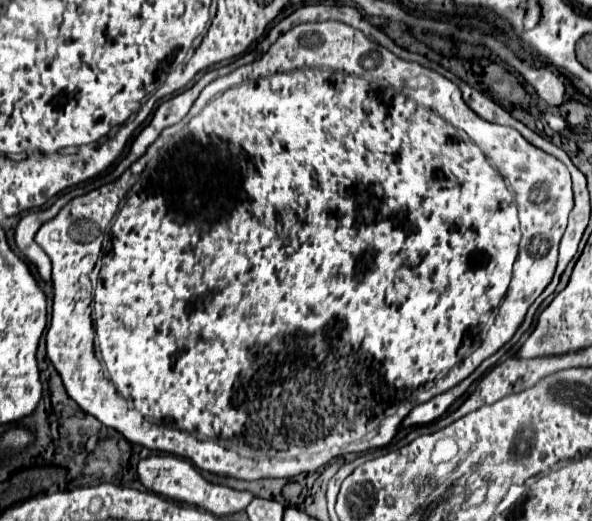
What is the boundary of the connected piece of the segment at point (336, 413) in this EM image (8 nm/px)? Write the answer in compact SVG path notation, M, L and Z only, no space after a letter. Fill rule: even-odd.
M324 21L324 23L300 23L300 25L296 25L296 27L292 27L292 29L288 29L288 31L286 31L286 33L282 33L282 35L280 35L280 39L278 39L278 41L276 41L276 43L280 43L280 45L272 45L272 47L270 47L270 49L268 49L268 53L264 53L264 55L262 55L262 57L260 57L260 59L256 59L256 61L252 61L252 63L248 63L248 65L242 65L242 67L238 67L238 69L234 69L234 71L232 71L232 73L228 73L228 75L224 75L224 77L218 77L218 79L214 79L214 81L212 81L212 83L210 83L210 85L208 85L208 87L206 87L206 89L204 89L204 91L202 91L202 97L204 97L204 99L202 99L202 101L200 101L200 97L198 97L198 99L196 99L196 101L194 101L194 105L192 105L192 109L190 109L190 111L188 111L188 115L186 115L186 117L184 117L184 119L182 119L182 121L180 121L180 123L176 123L176 125L172 125L172 127L168 127L168 129L164 129L164 131L162 131L162 135L160 135L160 139L158 139L158 141L160 141L160 143L162 143L162 145L160 145L160 153L158 153L158 155L156 155L156 157L154 157L154 159L152 159L152 161L150 161L150 163L148 163L148 155L144 155L144 157L140 157L140 159L138 159L138 161L136 161L136 163L134 163L134 165L132 165L132 167L130 167L130 169L126 169L126 171L124 171L124 175L122 175L122 177L118 177L118 179L116 179L116 181L112 181L112 183L106 183L106 185L102 185L102 187L100 187L100 189L96 189L96 191L90 191L90 193L86 193L86 195L80 195L80 197L74 197L74 199L72 199L72 201L70 201L70 203L68 203L68 205L64 205L64 207L62 207L62 209L60 209L60 213L58 213L58 215L56 215L56 217L54 217L54 219L50 219L50 221L46 221L46 223L44 223L44 225L42 225L42 227L40 227L40 229L38 229L38 233L36 233L36 243L38 243L38 245L40 245L40 247L42 247L42 249L44 249L44 251L46 251L46 255L48 255L48 257L50 257L50 261L52 261L52 283L54 283L54 307L52 307L52 309L54 309L54 313L52 313L52 325L50 325L50 329L48 329L48 335L46 335L46 345L48 345L48 357L50 357L50 361L52 361L52 365L54 365L54 367L56 367L56 371L58 371L58 373L60 373L60 377L62 377L62 381L64 381L64 387L66 387L66 391L68 391L68 395L70 395L70 397L72 397L72 399L74 399L74 401L76 401L76 403L78 403L78 405L80 405L80 407L82 407L82 409L84 409L84 411L86 411L86 413L90 413L90 415L94 415L94 417L96 417L96 419L98 419L98 421L100 421L100 423L106 423L106 425L108 425L108 427L112 427L112 429L116 429L116 431L120 431L120 433L122 433L122 435L124 435L124 437L126 437L126 439L128 439L128 441L132 441L132 443L138 443L138 445L142 445L142 447L146 447L146 449L154 449L154 451L164 451L164 453L172 453L172 455L178 455L178 457L182 457L182 459L188 459L188 461L190 461L190 463L194 463L194 465L196 465L196 467L198 467L198 469L204 469L204 471L210 471L210 473L218 473L218 475L228 475L228 477L236 477L236 479L246 479L246 481L254 481L254 479L264 479L264 477L284 477L284 479L292 479L292 477L296 477L296 475L300 475L300 473L310 473L310 471L318 471L318 469L320 469L320 467L324 467L324 465L326 465L326 463L328 463L328 461L330 461L330 459L334 459L334 457L340 457L340 455L346 455L346 453L352 453L352 451L354 451L354 453L364 453L364 451L368 451L368 449L378 449L378 447L384 447L384 445L386 445L386 443L388 443L388 441L390 441L390 439L392 439L392 437L394 437L394 433L396 433L396 429L398 429L398 425L400 425L400 421L402 421L402 419L404 419L404 417L392 417L392 415L396 415L396 411L398 411L398 409L402 409L402 407L404 407L404 405L406 405L406 401L412 401L412 395L414 395L414 393L416 393L416 391L422 391L422 389L430 389L430 387L432 387L432 385L434 385L434 381L436 381L436 379L440 379L440 377L444 377L444 375L446 375L446 373L448 373L448 371L450 371L450 369L452 369L452 367L454 367L454 365L456 365L456 366L455 366L455 367L454 367L454 370L451 370L451 371L450 371L450 372L449 372L449 373L448 373L448 375L447 375L447 376L446 376L446 377L445 377L445 379L444 379L444 391L447 391L447 390L448 390L448 389L451 389L451 388L452 388L452 387L454 387L454 386L456 386L456 383L458 383L458 381L462 381L462 379L466 379L466 377L468 377L468 375L470 375L470 373L472 373L472 371L474 371L474 369L476 369L476 367L478 367L478 365L480 365L480 363L482 363L482 361L484 361L484 359L486 359L486 357L490 357L490 355L494 355L494 353L496 353L496 351L498 351L498 349L500 349L500 347L502 347L502 345L504 345L504 343L508 343L508 341L510 341L510 339L512 339L512 335L514 335L514 333L516 333L516 329L518 329L518 327L520 327L520 323L522 323L522 321L524 321L524 315L526 315L526 311L528 311L528 307L530 307L530 305L532 305L532 303L534 303L534 299L536 299L536 297L538 297L538 295L540 295L540 293L542 293L542 291L544 291L544 289L546 289L546 285L548 285L548 283L550 283L550 281L552 281L552 275L554 275L554 269L556 269L556 261L558 261L558 243L560 243L560 239L562 239L562 235L564 235L564 229L566 229L566 221L568 221L568 213L570 213L570 211L572 211L572 205L574 205L574 199L572 199L572 183L570 183L570 173L568 173L568 169L566 169L566 165L564 165L564 163L562 163L562 161L558 161L558 159L556 159L556 157L552 157L552 155L548 155L548 153L544 153L544 151L542 151L542 149L538 149L538 147L534 147L534 145L530 145L530 143L528 143L528 141L526 141L526 139L524 139L524 137L522 137L522 135L520 135L520 133L518 133L518 131L516 131L516 129L512 129L512 127L504 127L504 125L498 125L498 124L495 124L495 123L494 123L494 124L493 124L493 123L490 123L490 122L487 122L487 121L485 121L485 120L484 120L484 119L480 119L480 117L478 117L478 115L476 115L476 113L474 113L474 111L472 111L472 109L470 109L470 107L468 107L468 105L466 105L466 103L464 103L464 99L462 99L462 93L460 93L460 89L458 89L458 87L456 87L456 85L454 85L454 83L452 83L452 81L450 81L450 79L446 79L446 77L442 77L442 75L440 75L440 73L436 73L436 71L432 71L432 69L426 69L426 67L422 67L422 65L418 65L418 63L410 63L410 61L404 61L404 59L400 59L400 57L396 57L396 55L394 55L394 53L390 53L390 51L388 51L388 49L384 49L384 47L382 47L382 45L378 45L378 43L376 43L376 41L370 41L370 39L368 39L368 37L366 37L366 35L364 35L364 33L362 33L362 31L358 31L358 29L354 29L354 27L350 27L350 25L344 25L344 23L340 23L340 21ZM136 181L138 181L138 187L136 187L136 189L134 189L134 191L132 191L132 195L130 195L130 197L128 197L128 199L126 199L126 203L124 203L124 209L120 209L120 217L114 217L114 213L116 213L116 209L118 209L118 203L120 203L120 201L122 201L122 199L124 199L124 197L126 197L126 193L128 193L128 189L130 189L130 187L132 187L132 185L134 185L134 183L136 183ZM111 221L116 221L116 225L110 225L110 241L112 241L112 249L110 249L110 251L106 251L106 253L104 253L104 259L102 259L102 269L100 269L100 281L102 281L102 285L104 285L104 289L96 289L96 291L94 291L94 287L92 287L92 283L90 283L90 273L92 273L92 269L94 269L94 265L96 265L96 263L97 263L97 261L98 261L98 258L99 258L99 255L100 255L100 251L101 251L101 247L102 247L102 244L103 244L103 241L104 241L104 238L105 238L105 231L106 231L106 227L108 227L108 225L109 225L109 224L110 224L110 223L111 223ZM496 307L498 307L498 315L492 315L492 321L488 321L488 317L490 317L490 313L492 313L492 311L494 311L494 309L496 309ZM90 315L92 315L92 317L94 317L94 325L96 325L96 333L98 333L98 343L100 343L100 353L102 353L102 359L104 359L104 363L106 363L106 369L108 369L108 373L110 373L110 379L112 379L112 381L108 381L108 379L106 379L106 377L104 377L104 373L102 373L102 365L100 365L100 361L98 361L98 359L96 359L96 353L94 353L94 327L92 327L92 317L90 317ZM486 323L488 323L488 329L486 329L486 331L484 331L484 335L482 335L482 339L480 339L480 345L476 345L476 349L472 349L472 343L474 343L474 339L476 339L476 337L478 337L478 333L480 333L480 331L482 331L482 329L484 329L484 325L486 325ZM354 359L366 359L366 363L368 363L368 365L366 365L366 367L364 367L364 371L362 371L362 365L360 365L360 371L358 371L358 373L356 373L356 375L354 375L354 367L356 367L356 365L354 365Z

